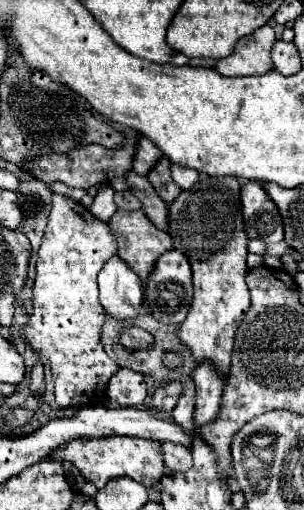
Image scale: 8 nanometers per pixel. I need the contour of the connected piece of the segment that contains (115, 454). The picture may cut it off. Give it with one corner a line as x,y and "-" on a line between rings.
113,436
113,438
95,438
95,442
69,442
67,448
53,452
57,458
71,462
87,482
93,482
101,490
113,478
131,478
145,488
151,488
163,478
163,450
161,442
131,438
131,436

